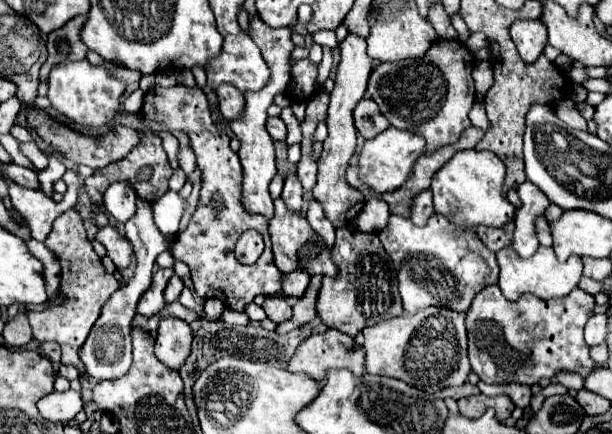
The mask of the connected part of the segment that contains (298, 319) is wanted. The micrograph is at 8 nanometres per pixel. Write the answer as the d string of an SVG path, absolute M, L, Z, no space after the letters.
M313 275L311 277L311 283L307 287L307 293L303 293L303 297L293 305L293 317L285 323L279 323L275 333L289 333L309 321L313 321L317 317L315 313L315 301L317 301L317 293L319 293L319 287L321 287L321 275Z

